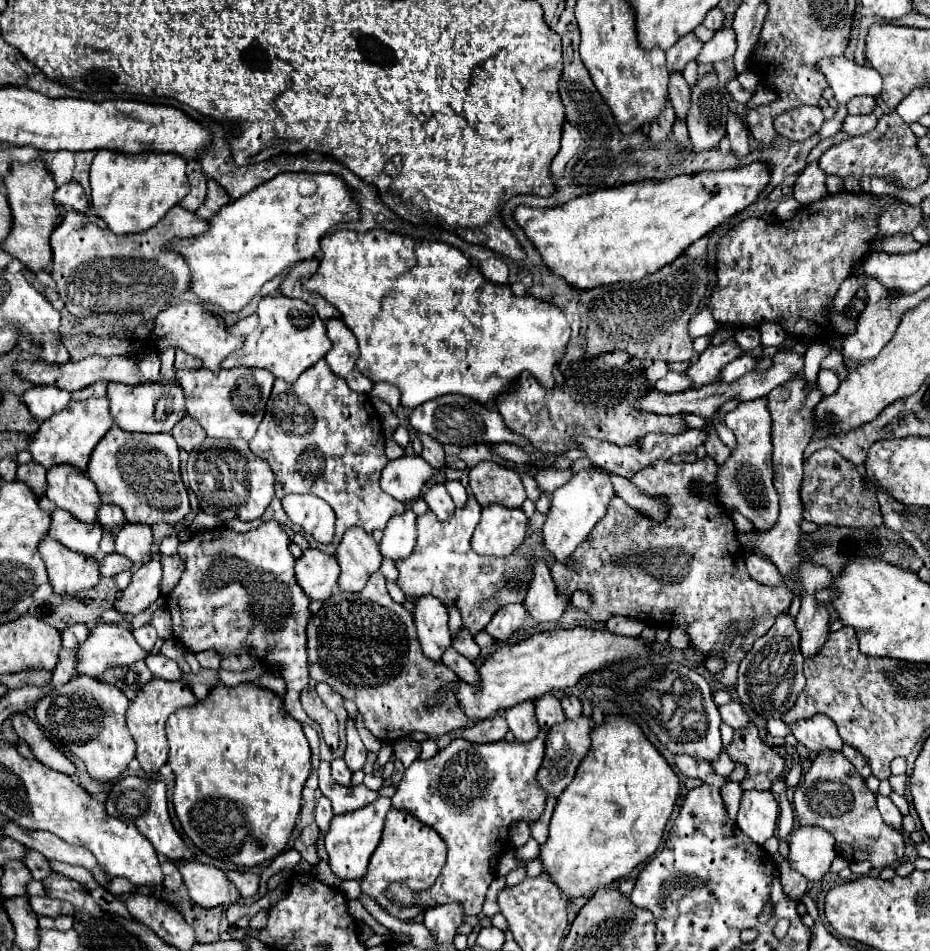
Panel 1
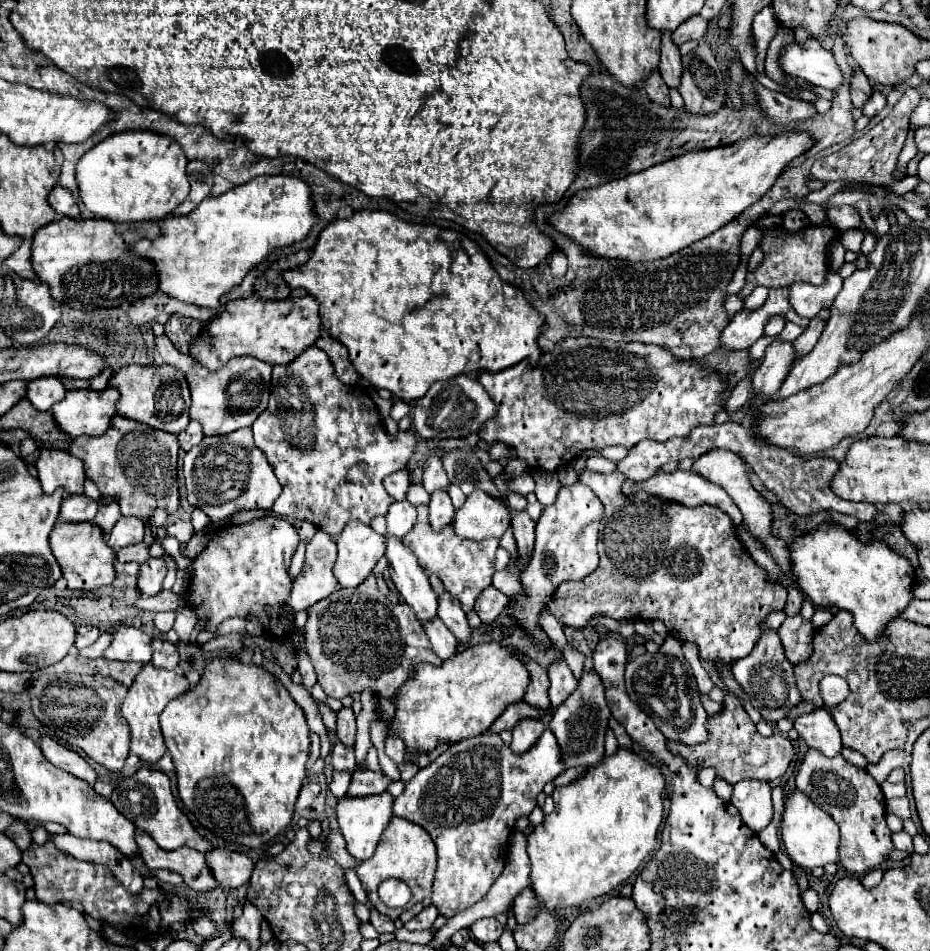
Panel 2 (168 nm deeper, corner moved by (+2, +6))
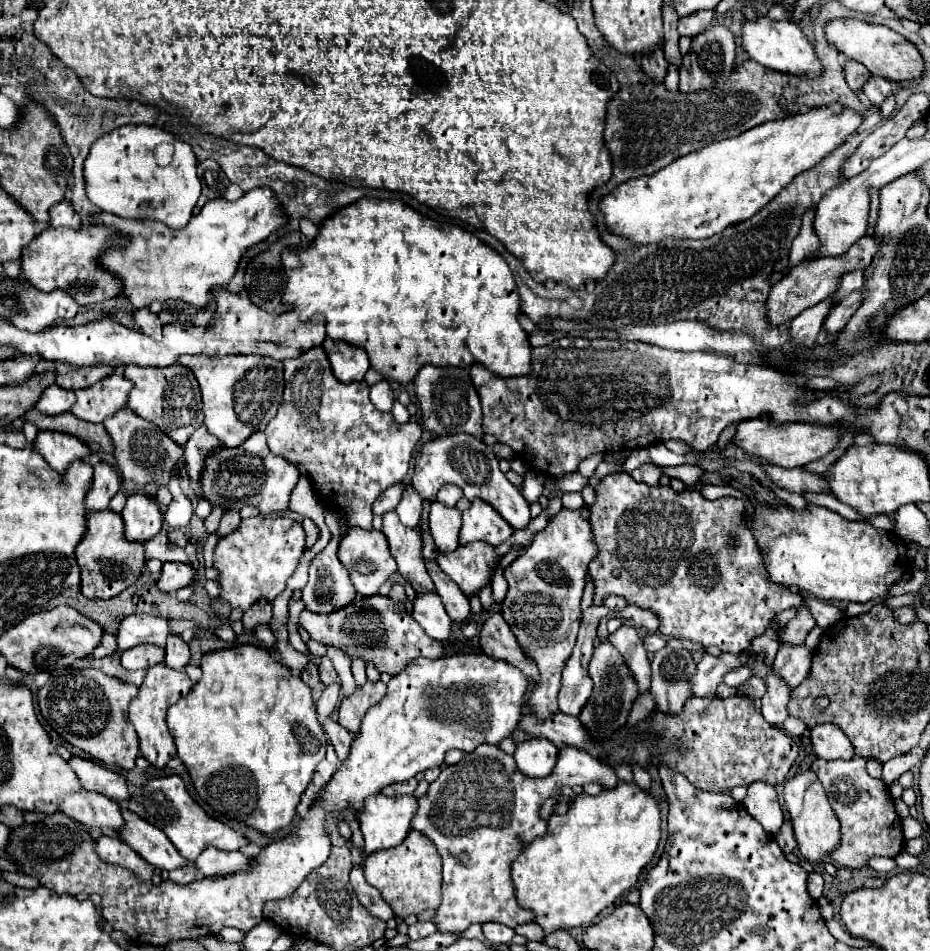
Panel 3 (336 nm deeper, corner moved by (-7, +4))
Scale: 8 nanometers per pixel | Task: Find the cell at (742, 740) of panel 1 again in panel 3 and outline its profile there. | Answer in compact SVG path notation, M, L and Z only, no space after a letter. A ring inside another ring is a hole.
M742 694L730 696L726 700L720 700L716 696L714 698L690 698L680 716L664 716L660 712L654 712L650 716L650 720L644 722L644 730L642 728L620 728L618 732L612 734L612 738L604 740L604 744L594 744L592 740L588 740L588 732L584 732L584 726L580 724L580 720L574 716L562 714L562 712L556 712L556 714L548 716L546 720L536 718L534 714L524 714L518 726L528 736L548 738L556 746L572 744L576 748L590 752L592 756L602 756L608 764L622 764L622 762L626 762L626 764L636 762L640 766L664 764L664 766L684 774L696 788L712 790L712 792L718 792L724 788L734 788L734 786L750 786L756 780L778 786L778 784L786 782L786 774L790 772L792 764L798 758L796 742L788 734L784 734L780 728L770 726L762 718L762 714L756 712L754 702Z

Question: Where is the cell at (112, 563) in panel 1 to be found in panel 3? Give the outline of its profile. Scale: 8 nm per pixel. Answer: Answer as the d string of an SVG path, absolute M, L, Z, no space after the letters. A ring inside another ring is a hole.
M162 530L158 536L154 536L152 540L148 540L144 544L144 556L146 560L158 558L160 562L182 562L188 563L188 556L184 552L184 548L168 548L166 544L166 532Z

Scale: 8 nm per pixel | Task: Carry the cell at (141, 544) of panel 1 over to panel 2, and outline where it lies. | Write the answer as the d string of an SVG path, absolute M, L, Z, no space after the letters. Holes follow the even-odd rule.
M121 516L117 520L117 524L113 526L113 530L109 532L109 538L107 538L107 544L115 550L123 548L123 546L131 546L131 544L137 544L137 542L143 542L143 536L145 536L145 522L139 520L139 518L127 518L127 516Z

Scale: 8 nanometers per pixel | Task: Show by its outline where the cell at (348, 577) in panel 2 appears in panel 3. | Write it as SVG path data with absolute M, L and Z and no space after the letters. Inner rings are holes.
M350 528L342 536L338 556L340 556L340 562L348 568L350 580L352 580L356 592L362 596L376 594L378 588L384 584L384 580L396 572L396 562L392 560L390 552L388 552L388 540L384 540L384 534L380 530Z

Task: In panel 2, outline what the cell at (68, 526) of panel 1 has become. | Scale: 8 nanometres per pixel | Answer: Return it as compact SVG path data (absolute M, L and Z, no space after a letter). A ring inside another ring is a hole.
M71 494L61 504L59 518L63 522L93 522L99 504L85 494Z

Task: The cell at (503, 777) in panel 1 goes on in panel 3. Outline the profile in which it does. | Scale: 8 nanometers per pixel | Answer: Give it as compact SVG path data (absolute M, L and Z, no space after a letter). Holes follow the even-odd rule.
M480 744L474 752L466 754L458 764L446 766L440 776L430 784L428 792L418 800L418 810L416 816L412 818L412 828L426 834L434 846L438 848L442 862L444 862L444 898L442 904L434 916L434 922L438 924L438 930L444 932L464 932L470 924L478 922L500 922L510 928L516 924L534 922L534 914L531 910L520 908L514 896L514 884L512 884L512 862L520 854L520 842L518 840L528 840L532 842L534 838L546 834L546 820L540 820L538 810L548 800L550 796L558 794L562 786L582 786L586 782L598 782L604 788L614 788L618 778L612 768L606 764L598 762L592 754L586 750L574 748L570 744L564 744L558 750L558 760L552 772L544 778L528 778L524 776L518 768L516 762L510 754L506 754L500 746L496 744Z

